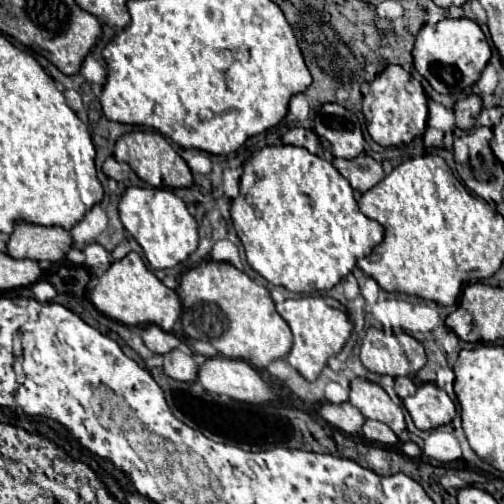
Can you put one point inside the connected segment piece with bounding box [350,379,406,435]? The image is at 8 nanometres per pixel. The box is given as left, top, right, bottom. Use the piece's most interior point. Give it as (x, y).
(371, 400)

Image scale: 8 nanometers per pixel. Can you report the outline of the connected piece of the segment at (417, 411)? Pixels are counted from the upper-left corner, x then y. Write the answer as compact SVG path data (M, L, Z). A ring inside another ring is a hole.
M434 383L420 385L414 395L404 399L404 405L414 425L422 431L448 425L458 415L456 405L448 393L444 389L438 389Z

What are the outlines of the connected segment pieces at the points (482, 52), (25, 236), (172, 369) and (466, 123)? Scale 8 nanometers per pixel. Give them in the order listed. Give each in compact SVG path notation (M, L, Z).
M466 17L442 19L436 25L426 23L418 31L412 57L416 71L432 85L434 91L458 95L478 81L484 65L490 59L490 45L476 21L470 21Z
M18 223L6 247L8 255L14 259L64 261L66 251L72 247L72 239L70 233L62 227Z
M174 349L174 351L170 351L170 353L162 355L162 357L164 357L166 375L170 375L176 381L186 381L186 383L196 381L200 365L194 361L194 357L188 351Z
M470 95L466 99L460 99L454 105L454 115L456 115L456 127L458 129L472 129L478 115L482 109L482 99L478 95Z

